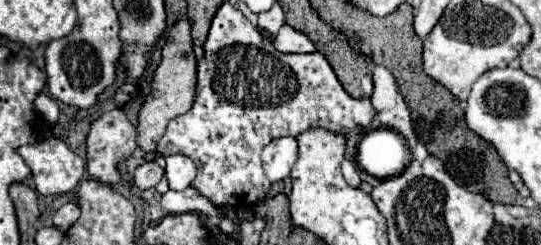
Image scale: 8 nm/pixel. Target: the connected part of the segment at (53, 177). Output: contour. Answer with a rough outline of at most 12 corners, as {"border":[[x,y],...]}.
{"border":[[60,138],[24,144],[18,154],[36,190],[74,190],[86,164]]}

